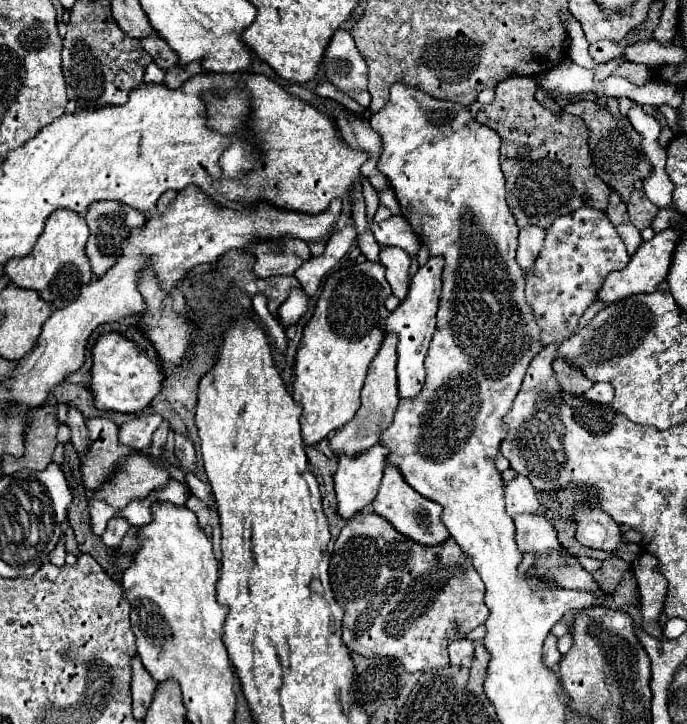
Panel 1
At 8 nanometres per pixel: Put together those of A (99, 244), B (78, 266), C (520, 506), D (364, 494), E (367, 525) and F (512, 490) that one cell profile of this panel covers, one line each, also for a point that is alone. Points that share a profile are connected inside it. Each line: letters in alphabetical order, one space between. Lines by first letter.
A
B
C F
D
E

